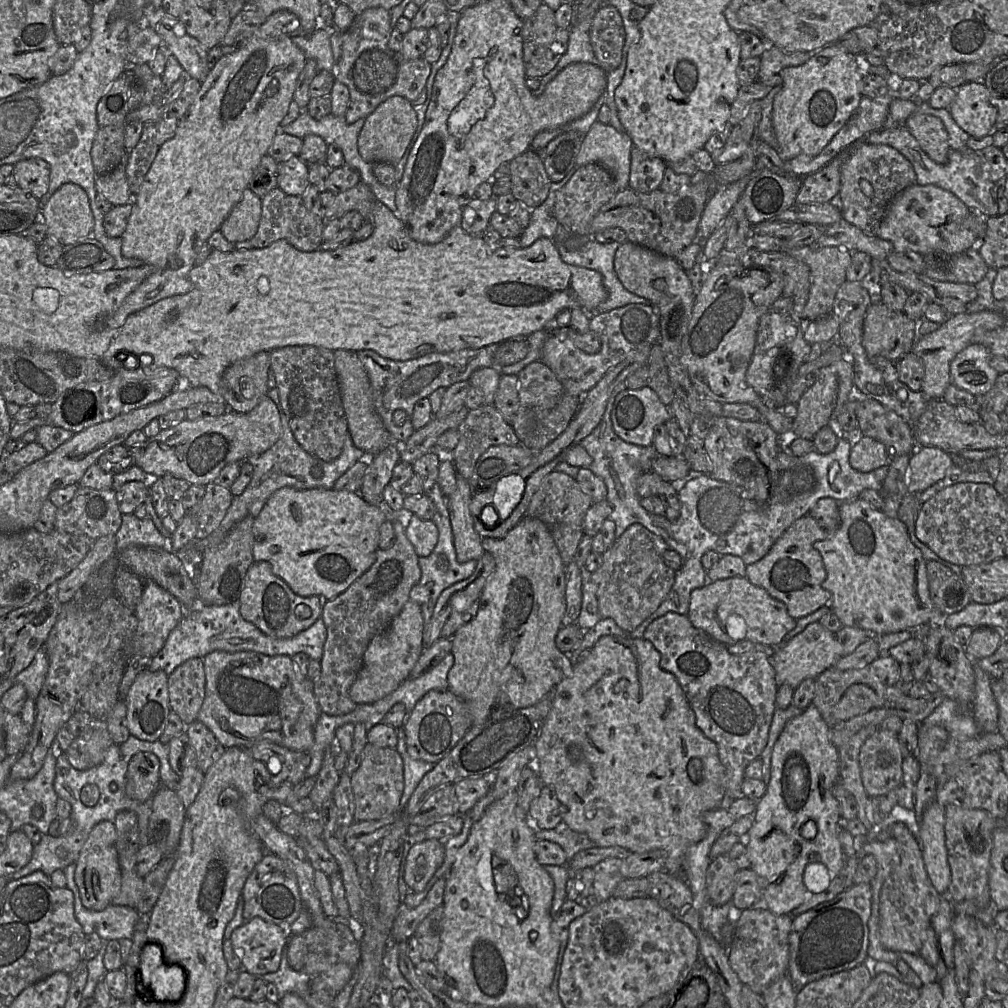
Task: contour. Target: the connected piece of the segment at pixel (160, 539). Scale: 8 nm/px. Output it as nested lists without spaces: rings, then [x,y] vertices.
[[[122,514],[122,523],[115,535],[116,555],[129,546],[170,549],[170,539],[164,537],[150,517],[139,519],[134,514]]]

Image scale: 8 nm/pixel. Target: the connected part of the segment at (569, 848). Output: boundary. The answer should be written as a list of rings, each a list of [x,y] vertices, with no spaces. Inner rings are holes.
[[[565,826],[552,830],[535,829],[537,840],[546,840],[557,843],[565,852],[567,861],[570,861],[578,852],[596,847],[595,843],[583,833],[572,831]]]

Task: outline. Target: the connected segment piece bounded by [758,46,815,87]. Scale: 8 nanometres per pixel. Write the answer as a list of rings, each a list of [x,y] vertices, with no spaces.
[[[778,46],[765,50],[760,56],[758,81],[766,86],[782,85],[781,71],[786,67],[799,66],[815,52],[785,51]]]

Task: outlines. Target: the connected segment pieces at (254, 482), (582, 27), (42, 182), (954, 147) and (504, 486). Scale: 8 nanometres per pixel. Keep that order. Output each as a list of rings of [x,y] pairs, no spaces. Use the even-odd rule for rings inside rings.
[[[275,386],[269,389],[267,395],[275,403],[278,409],[282,435],[280,439],[264,453],[253,455],[246,459],[253,466],[252,478],[240,495],[233,496],[232,503],[220,525],[206,538],[194,538],[189,542],[191,543],[191,547],[194,547],[203,554],[207,548],[218,545],[228,532],[245,517],[251,516],[256,518],[269,497],[278,489],[283,487],[292,487],[299,490],[312,488],[331,489],[333,488],[334,483],[357,461],[368,460],[368,454],[354,445],[351,436],[349,435],[349,430],[341,454],[333,461],[326,462],[309,454],[294,438],[289,425],[289,420],[280,404],[277,387]]]
[[[585,19],[580,23],[575,23],[570,27],[568,48],[565,54],[558,61],[557,65],[540,79],[540,86],[537,90],[531,91],[535,97],[540,96],[548,83],[552,81],[558,73],[572,63],[585,62],[598,66],[591,42],[590,30],[593,19]]]
[[[29,158],[14,164],[13,174],[18,187],[40,199],[48,191],[50,171],[50,165],[46,161]]]
[[[895,95],[890,104],[890,121],[880,130],[869,133],[864,140],[871,144],[889,145],[898,150],[913,165],[916,173],[916,183],[919,185],[934,184],[955,194],[973,212],[978,212],[986,217],[1000,216],[998,214],[998,185],[990,178],[990,164],[981,152],[967,147],[970,135],[967,134],[953,119],[949,109],[931,107],[928,102],[918,99],[904,100]],[[914,113],[924,113],[941,119],[947,132],[950,149],[948,161],[945,164],[934,162],[921,148],[919,142],[904,126],[904,122]]]
[[[518,474],[503,477],[496,483],[492,505],[501,522],[505,521],[520,503],[525,490],[525,481]]]

